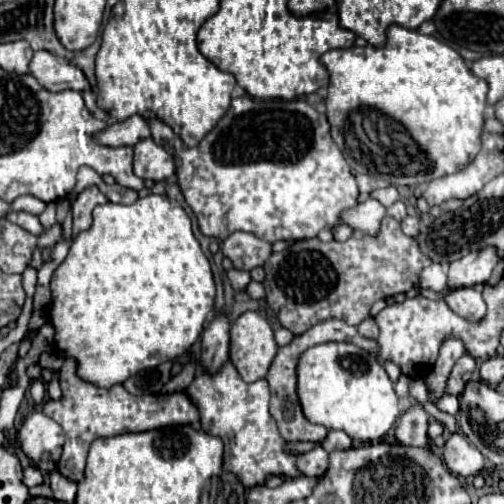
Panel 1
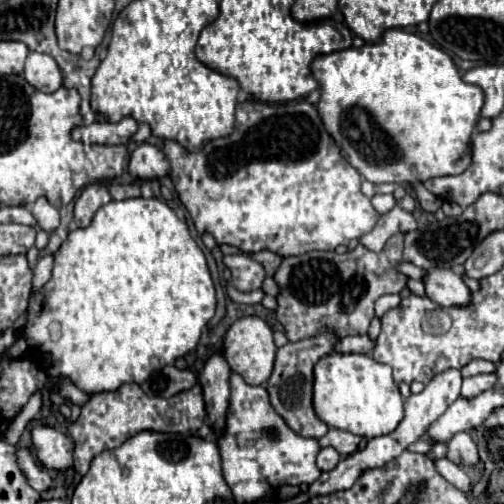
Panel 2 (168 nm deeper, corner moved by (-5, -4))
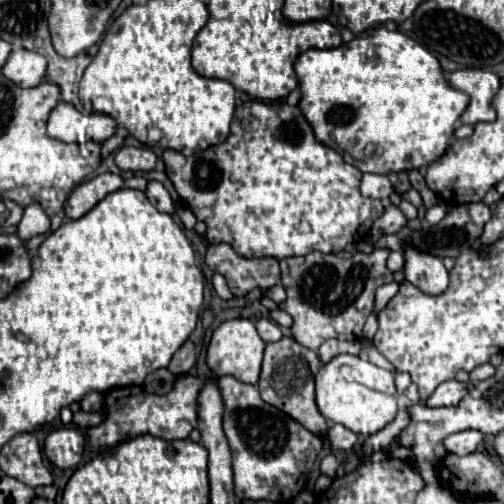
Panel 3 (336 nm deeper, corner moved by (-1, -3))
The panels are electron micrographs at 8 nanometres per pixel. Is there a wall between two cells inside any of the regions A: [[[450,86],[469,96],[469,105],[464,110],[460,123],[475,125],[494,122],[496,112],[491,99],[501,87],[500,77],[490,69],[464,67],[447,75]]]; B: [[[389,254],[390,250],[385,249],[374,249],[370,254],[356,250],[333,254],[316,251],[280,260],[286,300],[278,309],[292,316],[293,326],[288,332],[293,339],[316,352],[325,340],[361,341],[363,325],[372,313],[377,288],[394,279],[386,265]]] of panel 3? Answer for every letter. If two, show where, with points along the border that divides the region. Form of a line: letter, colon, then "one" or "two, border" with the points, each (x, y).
A: one
B: one

